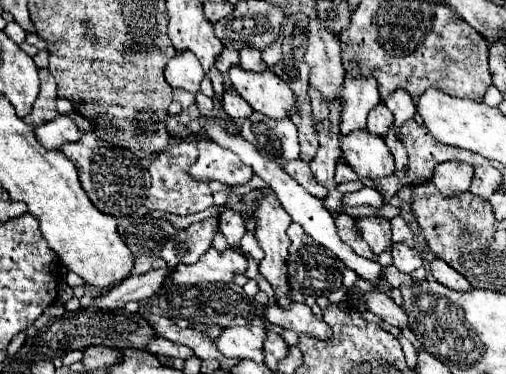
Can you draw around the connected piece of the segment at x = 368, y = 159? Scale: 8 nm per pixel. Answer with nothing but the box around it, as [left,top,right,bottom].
[339,131,395,179]

